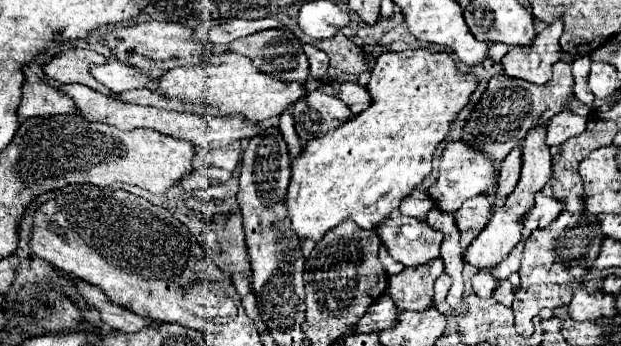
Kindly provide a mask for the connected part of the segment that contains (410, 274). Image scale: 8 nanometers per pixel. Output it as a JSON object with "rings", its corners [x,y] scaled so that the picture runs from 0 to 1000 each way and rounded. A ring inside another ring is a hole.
{"rings":[[[705,743],[705,754],[692,754],[692,766],[676,766],[673,777],[651,772],[647,789],[625,806],[625,853],[631,858],[638,887],[660,899],[686,893],[686,882],[696,882],[699,812],[712,789],[712,743]]]}

